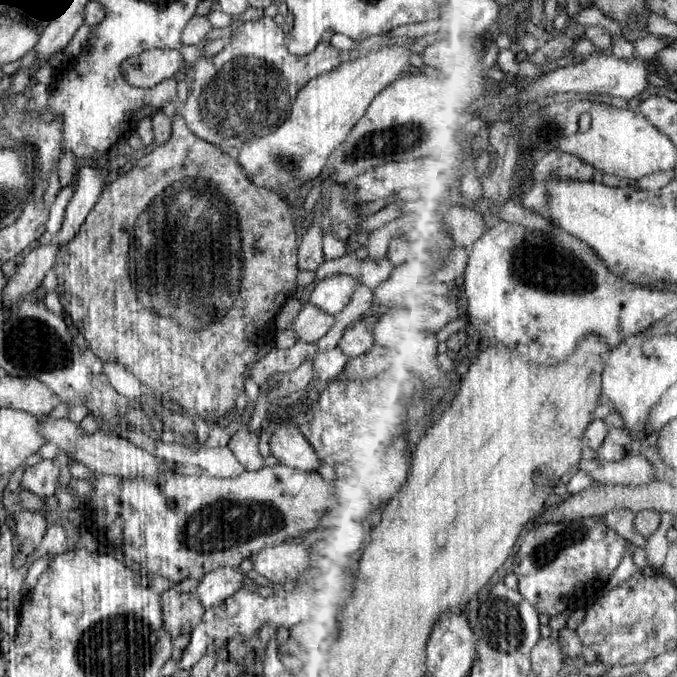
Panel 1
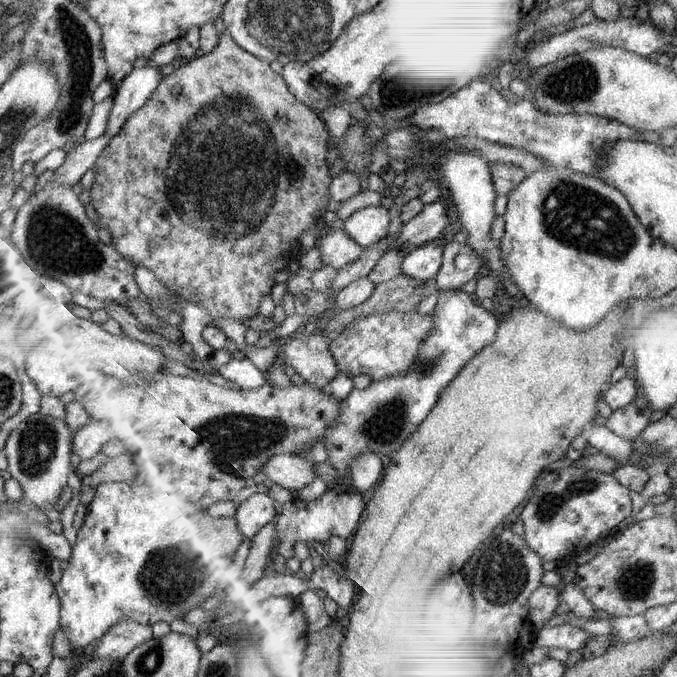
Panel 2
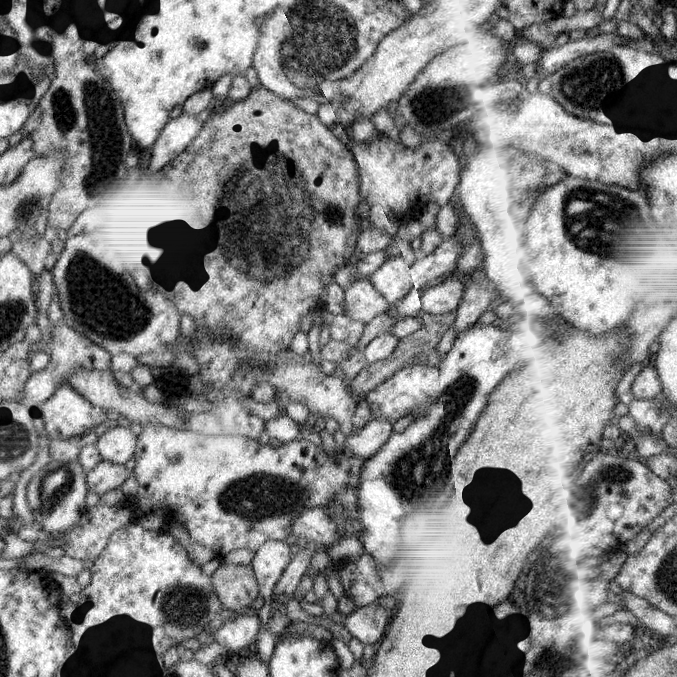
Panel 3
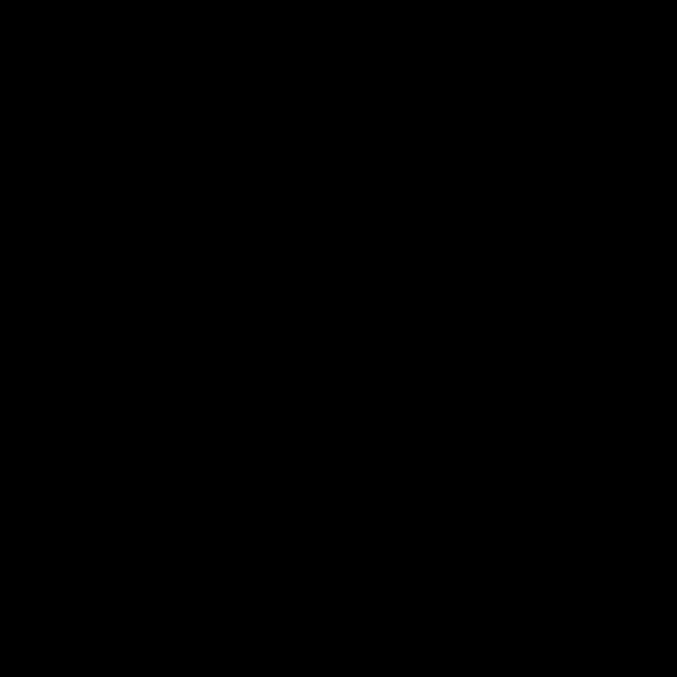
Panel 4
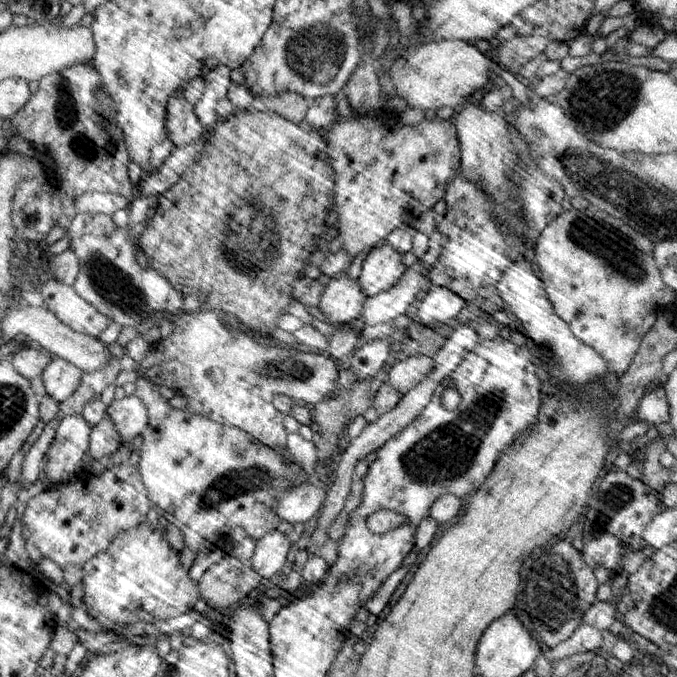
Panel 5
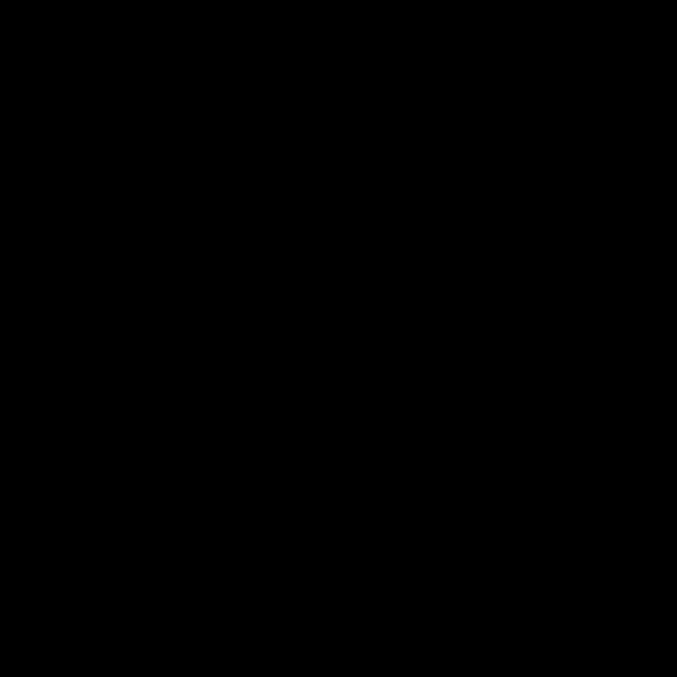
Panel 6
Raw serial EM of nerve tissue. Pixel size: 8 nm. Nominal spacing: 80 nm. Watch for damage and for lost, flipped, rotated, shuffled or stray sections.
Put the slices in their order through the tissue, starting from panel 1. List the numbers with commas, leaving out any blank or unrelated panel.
1, 2, 3, 5

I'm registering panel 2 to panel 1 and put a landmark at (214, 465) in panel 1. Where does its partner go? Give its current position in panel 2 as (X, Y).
(237, 377)

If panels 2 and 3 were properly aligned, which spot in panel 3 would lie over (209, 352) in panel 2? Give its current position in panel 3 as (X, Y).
(247, 405)

